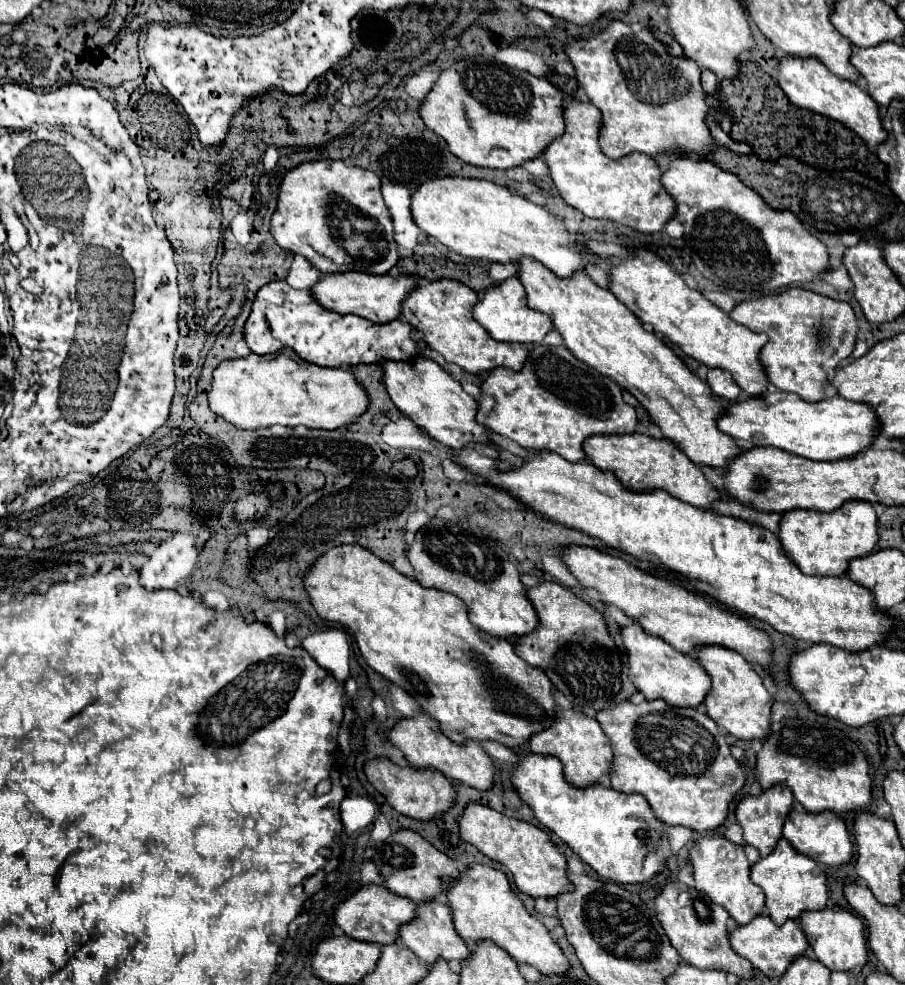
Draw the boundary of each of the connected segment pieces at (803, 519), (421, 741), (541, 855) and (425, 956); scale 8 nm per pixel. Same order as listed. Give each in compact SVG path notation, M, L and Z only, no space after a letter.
M856 500L846 502L830 514L818 510L790 510L782 516L778 538L786 554L804 574L842 576L846 574L850 560L874 552L878 544L878 518L872 504Z
M418 714L414 718L400 720L388 734L392 746L400 748L404 756L408 758L412 768L422 770L436 770L442 772L450 780L458 780L466 786L472 786L476 790L490 790L494 786L494 762L488 756L488 752L482 748L480 742L476 744L452 744L452 740L442 734L438 722L428 714Z
M468 804L460 818L460 838L474 844L484 856L496 860L512 872L516 888L532 898L556 898L560 894L572 892L574 886L566 874L566 858L550 842L548 834L528 822L508 818L482 804Z
M430 900L428 904L418 904L418 916L416 920L408 922L404 928L400 928L400 942L406 944L424 964L432 966L438 958L444 960L464 960L464 956L470 956L470 948L466 942L458 936L454 928L454 918L450 906L446 906L440 900Z

